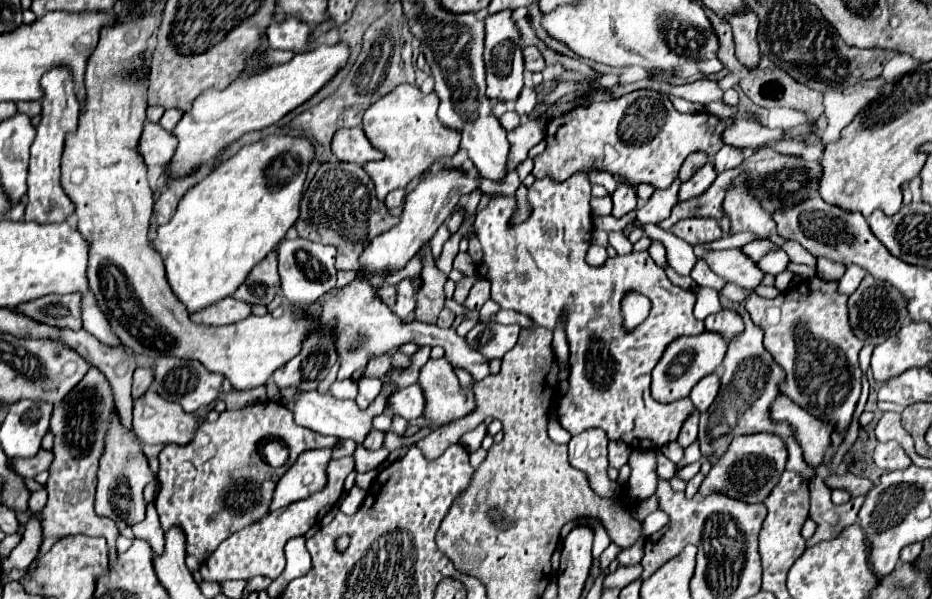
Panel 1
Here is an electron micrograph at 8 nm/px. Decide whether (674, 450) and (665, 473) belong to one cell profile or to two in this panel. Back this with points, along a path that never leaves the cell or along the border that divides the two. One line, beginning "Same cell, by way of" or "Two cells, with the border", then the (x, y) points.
Two cells, with the border (662, 449), (662, 454), (664, 454), (664, 456), (666, 456), (668, 460), (671, 460), (676, 465)

